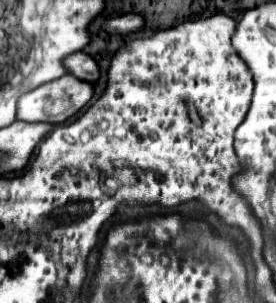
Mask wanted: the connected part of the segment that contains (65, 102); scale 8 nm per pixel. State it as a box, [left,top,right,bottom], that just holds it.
[16,75,94,125]

